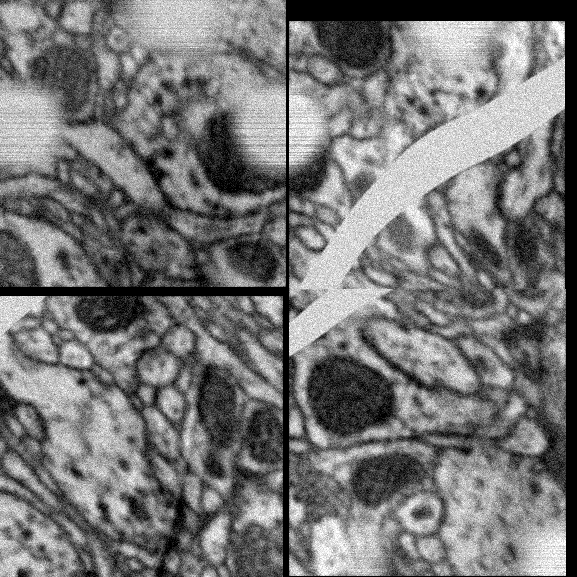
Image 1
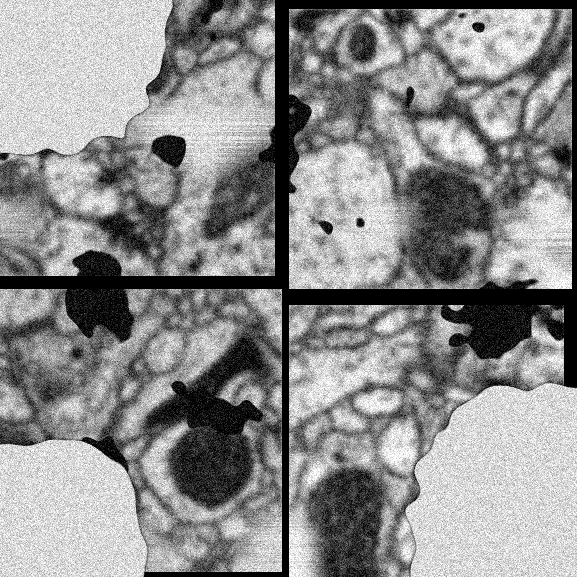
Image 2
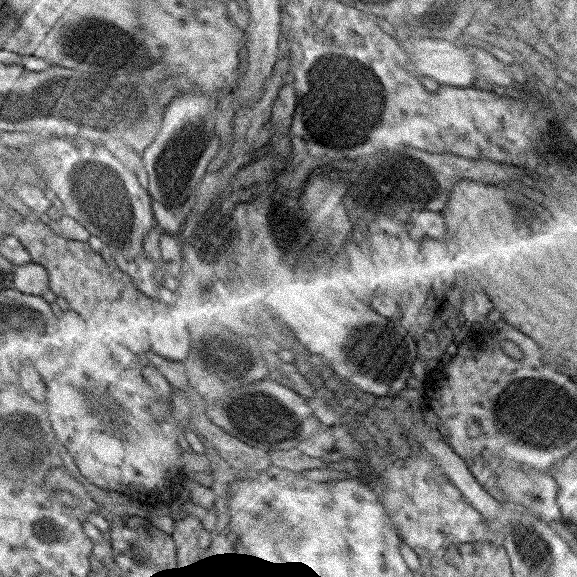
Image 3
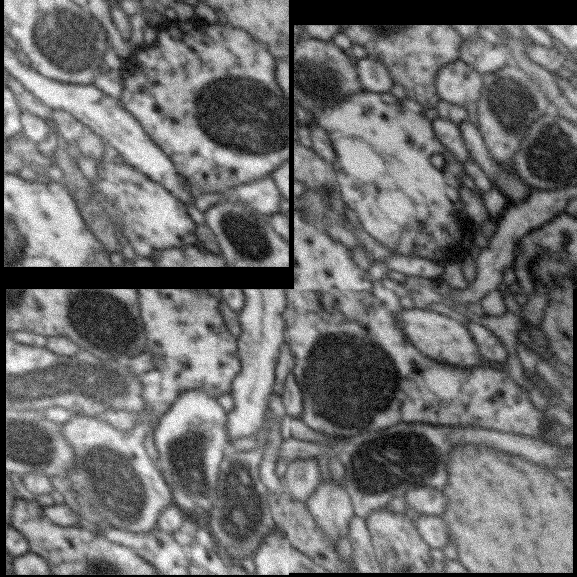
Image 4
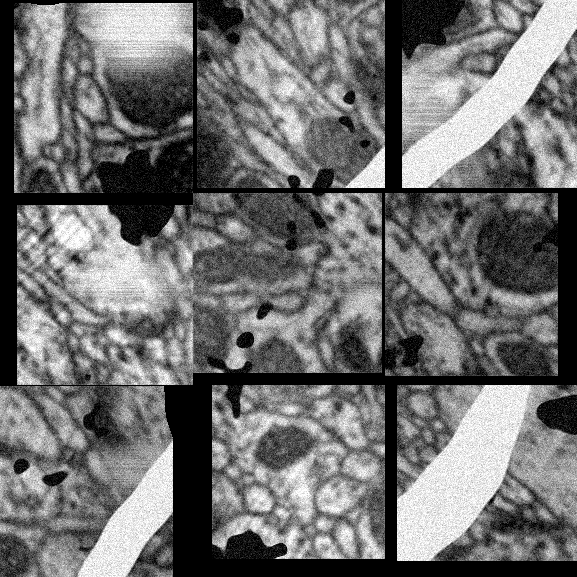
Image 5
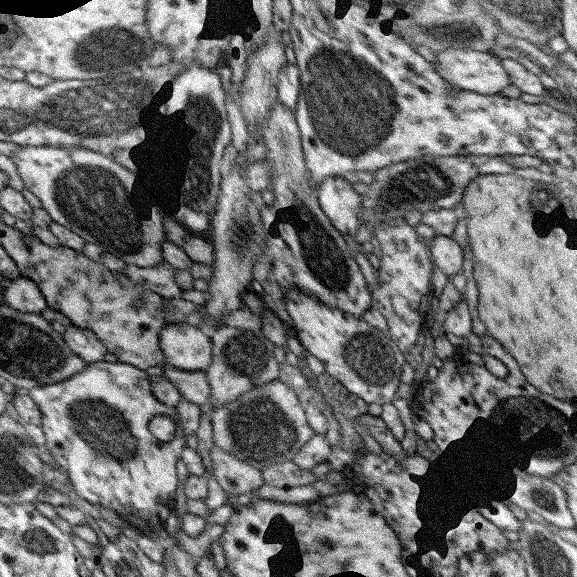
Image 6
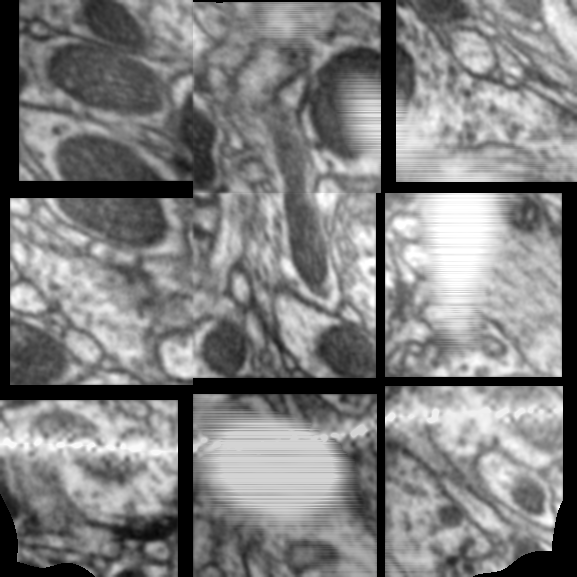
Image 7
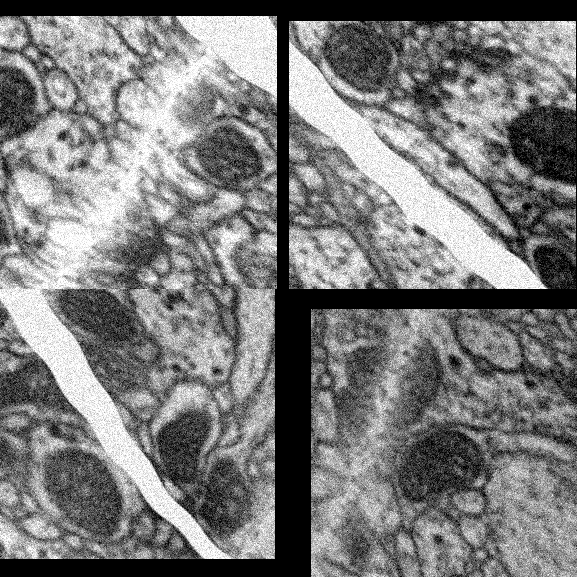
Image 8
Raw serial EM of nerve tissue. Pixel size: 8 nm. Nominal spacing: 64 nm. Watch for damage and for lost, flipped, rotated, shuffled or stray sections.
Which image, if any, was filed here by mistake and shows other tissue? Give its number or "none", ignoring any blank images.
2

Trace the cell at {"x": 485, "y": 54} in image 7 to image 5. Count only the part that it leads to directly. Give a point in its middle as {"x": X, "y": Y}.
{"x": 10, "y": 417}

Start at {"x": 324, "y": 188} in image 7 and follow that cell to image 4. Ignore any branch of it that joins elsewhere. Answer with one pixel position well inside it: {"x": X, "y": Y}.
{"x": 331, "y": 507}

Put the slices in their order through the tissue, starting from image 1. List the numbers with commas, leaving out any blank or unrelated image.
1, 5, 4, 8, 3, 6, 7

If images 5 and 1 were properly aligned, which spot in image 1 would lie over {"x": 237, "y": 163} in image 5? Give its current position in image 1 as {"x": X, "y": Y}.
{"x": 249, "y": 393}

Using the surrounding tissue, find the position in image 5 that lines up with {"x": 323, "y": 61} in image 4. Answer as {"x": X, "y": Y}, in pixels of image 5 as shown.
{"x": 216, "y": 492}

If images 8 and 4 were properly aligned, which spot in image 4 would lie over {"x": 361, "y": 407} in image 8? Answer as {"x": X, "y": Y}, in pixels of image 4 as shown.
{"x": 322, "y": 386}

